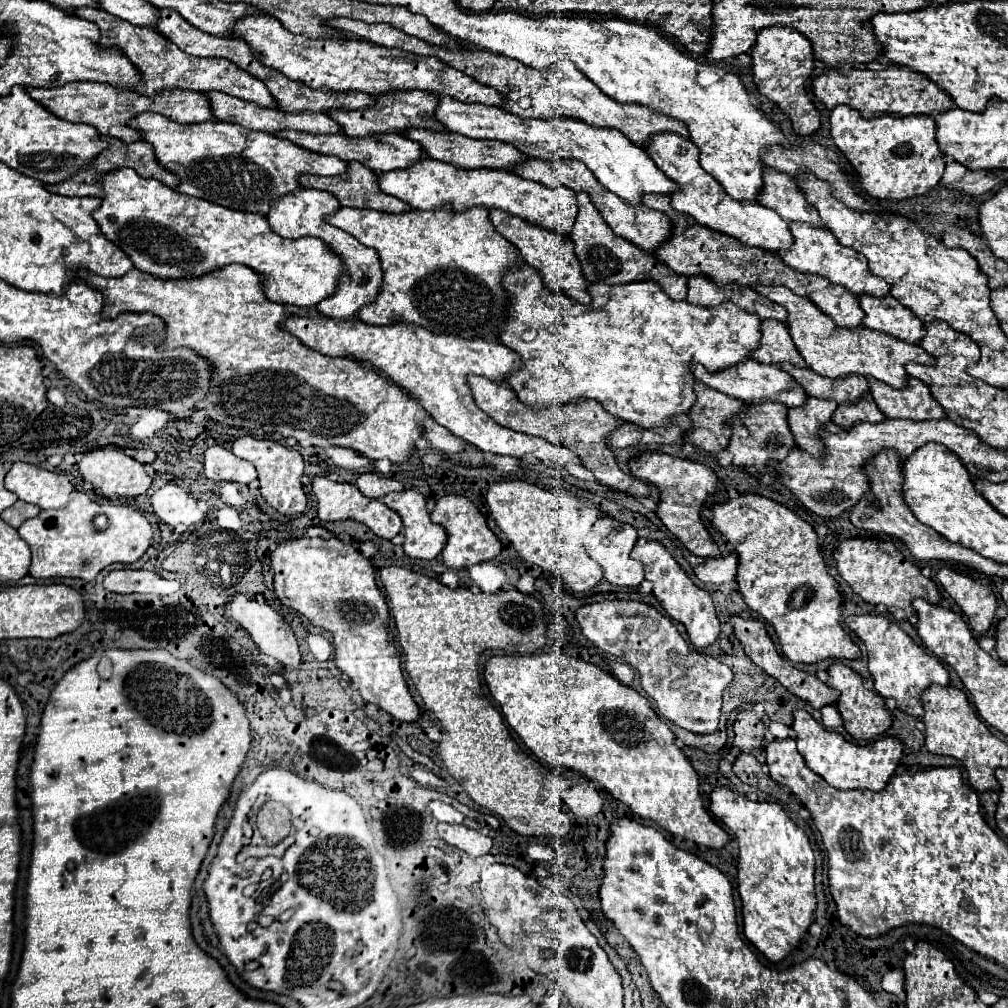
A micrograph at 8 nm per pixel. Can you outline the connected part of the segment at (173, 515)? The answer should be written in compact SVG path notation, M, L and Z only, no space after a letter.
M167 484L159 488L153 494L151 504L155 514L169 526L177 526L177 524L191 526L205 518L197 506L197 500L189 496L185 490L181 490L177 484Z

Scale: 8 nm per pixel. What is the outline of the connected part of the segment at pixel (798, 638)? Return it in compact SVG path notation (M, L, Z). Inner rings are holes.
M739 494L737 498L729 498L723 504L713 506L711 524L719 530L727 542L735 548L739 566L737 566L737 586L745 604L759 612L777 632L783 654L791 662L799 664L815 664L821 660L855 660L859 658L859 648L845 634L839 624L841 616L841 594L837 590L837 582L827 574L827 566L819 552L819 538L815 530L797 514L787 510L785 506L759 496L759 494Z

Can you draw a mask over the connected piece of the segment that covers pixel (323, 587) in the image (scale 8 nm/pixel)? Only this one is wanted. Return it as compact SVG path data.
M295 538L281 542L275 552L271 552L271 570L275 574L275 594L277 598L301 612L311 624L327 630L335 638L335 666L349 676L351 684L359 690L365 702L371 702L391 714L401 722L415 722L419 718L419 708L409 694L407 682L401 672L401 660L397 648L389 634L389 606L383 592L375 584L375 570L361 552L345 546L339 538Z

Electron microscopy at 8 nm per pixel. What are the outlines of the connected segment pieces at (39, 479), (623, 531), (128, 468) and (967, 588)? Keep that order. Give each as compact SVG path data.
M17 462L5 476L5 488L15 492L19 500L41 508L63 508L71 500L73 484L65 474L41 470L33 464Z
M603 516L595 522L595 526L587 538L585 548L587 548L587 554L601 566L603 578L607 582L611 582L613 586L635 588L643 582L643 564L629 556L635 542L637 542L637 530L631 524L623 524L611 516Z
M99 448L95 452L89 452L79 462L79 472L83 480L93 488L97 496L111 498L111 496L139 496L145 494L151 486L151 478L145 472L145 466L127 456L125 452L113 450L113 448Z
M941 568L937 572L937 580L945 588L945 592L959 604L959 608L967 616L969 626L977 634L985 634L995 616L997 608L995 594L981 582L971 580L969 576L963 576L949 568Z

